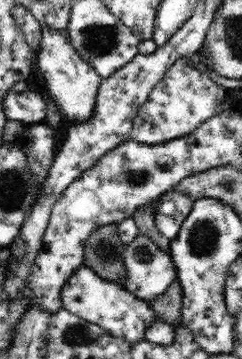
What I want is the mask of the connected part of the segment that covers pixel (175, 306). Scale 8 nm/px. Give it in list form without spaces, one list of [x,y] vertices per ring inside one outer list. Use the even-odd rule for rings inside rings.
[[[175,281],[160,297],[146,303],[159,315],[160,320],[168,323],[177,331],[182,327],[186,327],[182,314],[182,297],[183,287],[179,285],[179,281]]]

